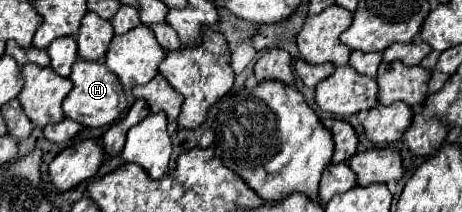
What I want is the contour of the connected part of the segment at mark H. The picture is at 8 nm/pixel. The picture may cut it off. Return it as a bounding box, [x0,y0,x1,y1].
[62,59,128,127]

